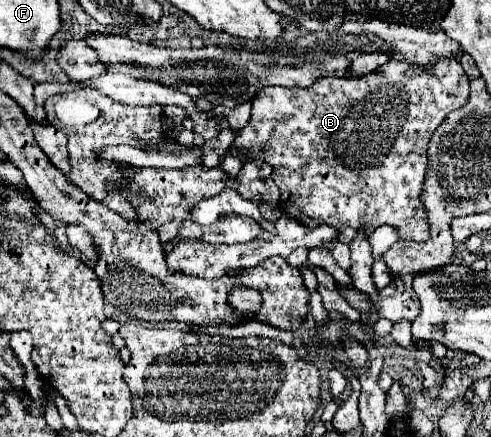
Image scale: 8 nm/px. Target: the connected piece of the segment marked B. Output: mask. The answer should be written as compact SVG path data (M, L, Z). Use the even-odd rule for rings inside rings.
M451 58L439 60L437 66L431 70L431 74L425 74L421 68L417 70L417 68L409 66L409 62L389 60L387 64L383 64L373 74L353 78L353 80L347 80L347 78L319 78L309 88L269 86L269 88L261 90L251 100L251 104L253 104L251 120L243 130L239 130L239 136L235 138L235 146L245 148L249 152L251 160L265 160L265 162L269 162L273 166L273 182L281 190L279 206L281 206L281 210L285 210L287 216L299 218L299 222L303 222L303 226L327 224L327 226L335 226L335 230L343 230L343 228L359 230L359 226L367 226L367 232L373 232L377 226L387 224L387 226L397 228L399 238L423 242L423 240L427 240L431 236L431 228L429 228L429 222L427 222L427 212L425 212L425 206L421 202L421 192L423 192L423 182L425 182L425 168L427 168L427 144L429 144L433 132L437 130L437 126L447 118L447 114L451 114L453 110L459 110L459 106L465 106L467 98L469 98L469 78L463 72L461 64L451 62Z

